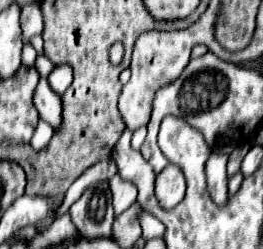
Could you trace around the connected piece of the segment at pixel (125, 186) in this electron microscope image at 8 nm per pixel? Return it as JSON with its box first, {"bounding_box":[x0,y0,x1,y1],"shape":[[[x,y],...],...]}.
{"bounding_box":[111,174,137,216],"shape":[[[119,174],[111,178],[111,192],[113,192],[113,206],[117,216],[137,200],[137,186],[123,180]]]}

